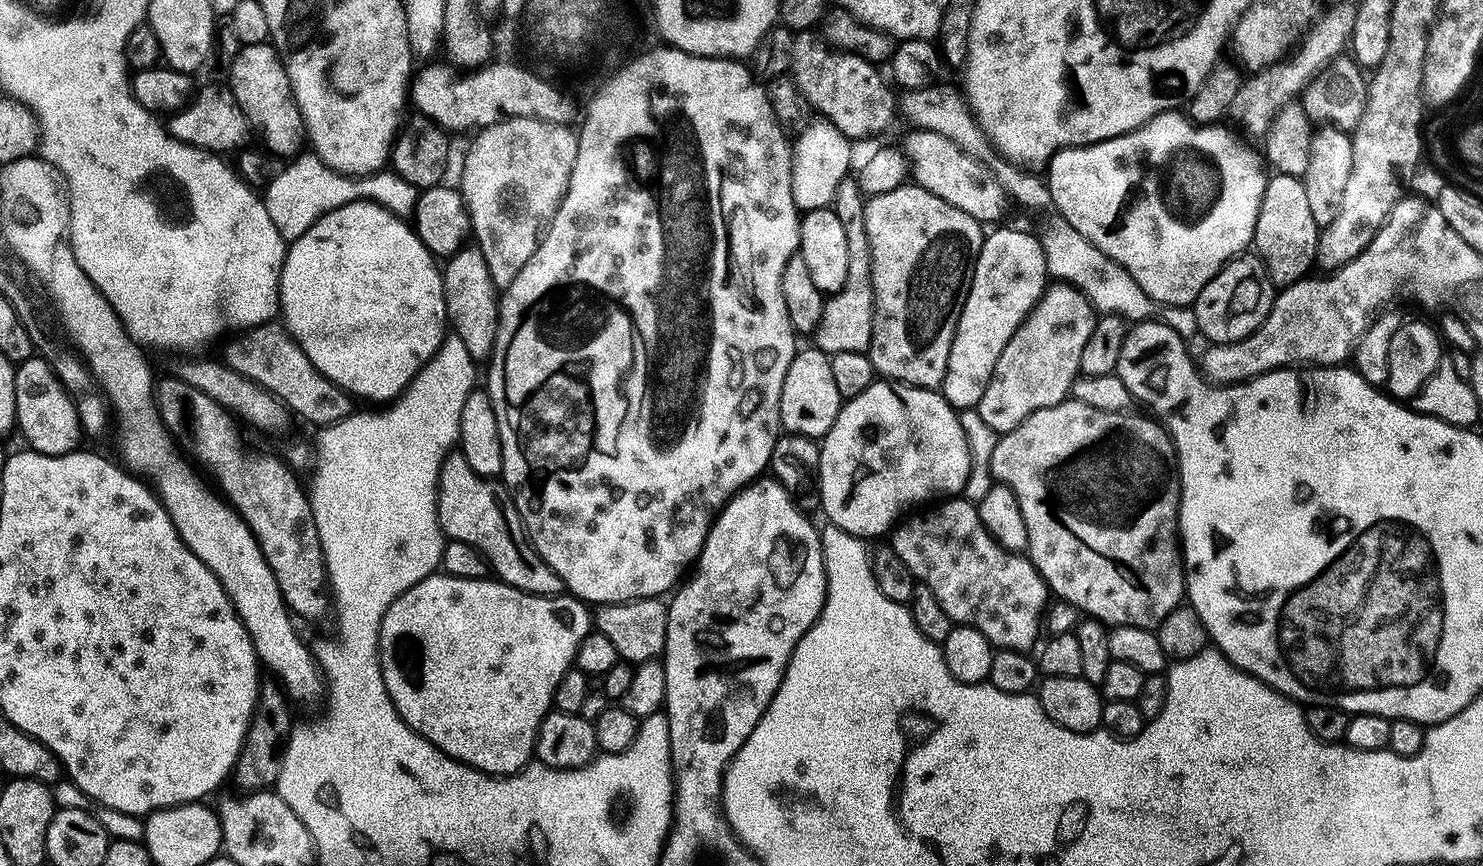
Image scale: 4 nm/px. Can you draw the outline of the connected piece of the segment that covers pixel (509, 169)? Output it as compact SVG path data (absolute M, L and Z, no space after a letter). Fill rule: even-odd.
M505 118L499 124L485 128L472 144L468 157L464 160L464 173L460 176L459 191L464 197L471 220L471 231L475 243L486 258L486 266L492 275L492 283L497 289L509 288L522 274L526 262L534 258L542 239L542 233L556 216L560 204L570 186L574 166L578 162L579 135L571 127L547 124L530 118Z

